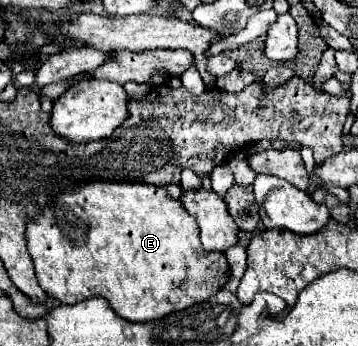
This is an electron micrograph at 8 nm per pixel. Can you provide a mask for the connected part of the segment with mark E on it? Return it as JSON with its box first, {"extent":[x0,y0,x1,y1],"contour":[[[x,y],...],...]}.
{"extent":[26,182,230,322],"contour":[[[90,182],[78,190],[66,190],[62,196],[58,196],[58,200],[54,200],[36,220],[32,220],[28,224],[26,230],[26,240],[28,240],[28,252],[34,260],[36,266],[36,278],[40,288],[50,294],[52,298],[56,298],[62,304],[76,304],[94,296],[104,296],[112,310],[122,316],[124,320],[130,322],[148,322],[148,320],[156,320],[156,318],[164,318],[176,310],[184,310],[192,304],[200,304],[204,300],[208,300],[210,296],[214,296],[220,288],[224,288],[224,284],[230,278],[228,272],[228,262],[226,256],[222,252],[204,252],[204,248],[200,248],[200,236],[198,236],[198,228],[196,228],[196,220],[192,220],[192,216],[188,216],[188,212],[184,210],[184,206],[178,200],[168,198],[164,188],[156,188],[152,184],[136,184],[136,182]]]}

